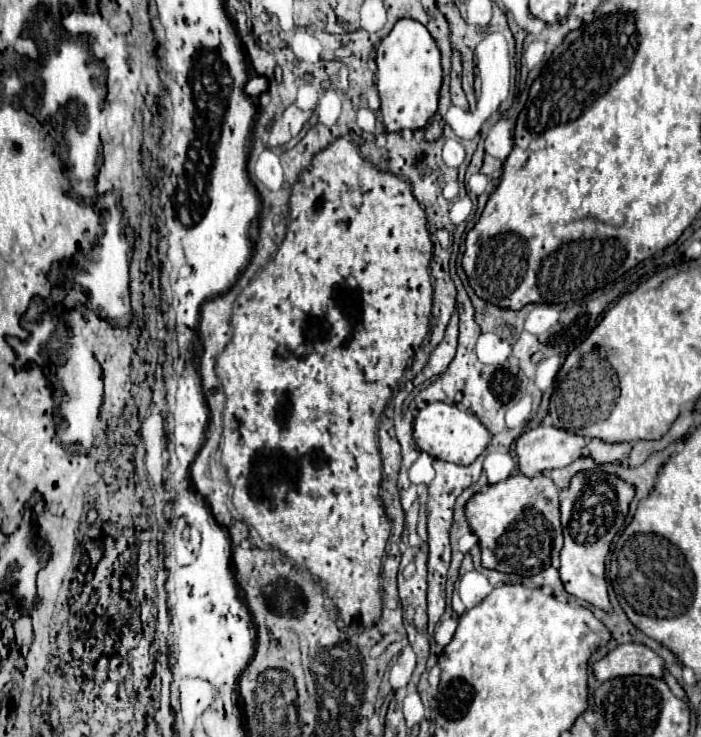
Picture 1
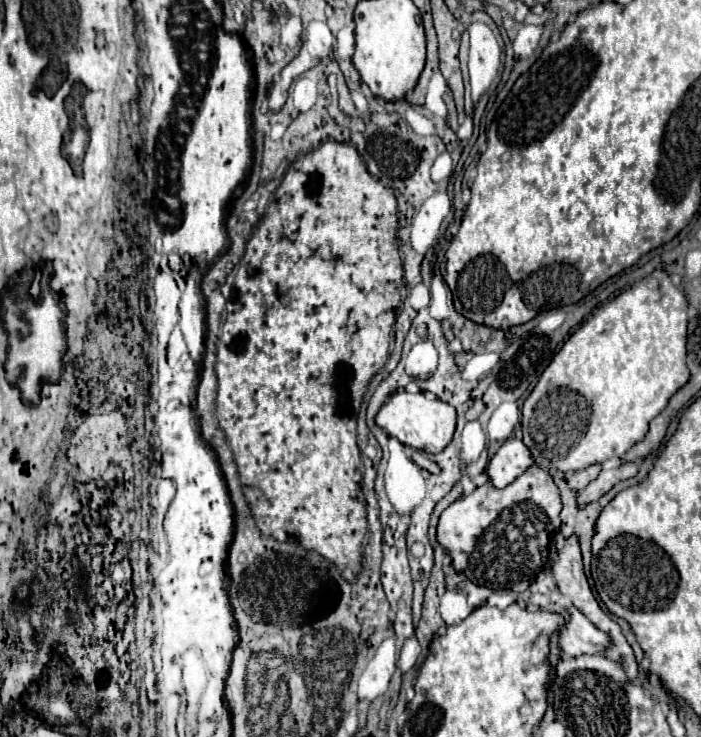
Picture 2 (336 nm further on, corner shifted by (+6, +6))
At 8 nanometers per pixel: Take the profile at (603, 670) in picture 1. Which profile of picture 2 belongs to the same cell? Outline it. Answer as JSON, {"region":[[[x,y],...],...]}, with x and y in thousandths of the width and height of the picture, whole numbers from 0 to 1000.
{"region":[[[810,824],[810,832],[813,832],[813,843],[799,859],[802,886],[816,889],[816,891],[859,889],[864,886],[864,881],[873,878],[870,862],[847,851],[822,824]]]}

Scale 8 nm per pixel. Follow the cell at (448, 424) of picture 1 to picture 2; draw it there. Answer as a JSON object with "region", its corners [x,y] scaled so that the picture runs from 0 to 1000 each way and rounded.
{"region":[[[573,533],[556,536],[553,544],[536,563],[536,577],[545,579],[553,590],[565,593],[573,604],[608,612],[608,615],[628,615],[645,598],[650,582],[650,555],[633,547],[631,541],[613,539],[608,533]]]}

